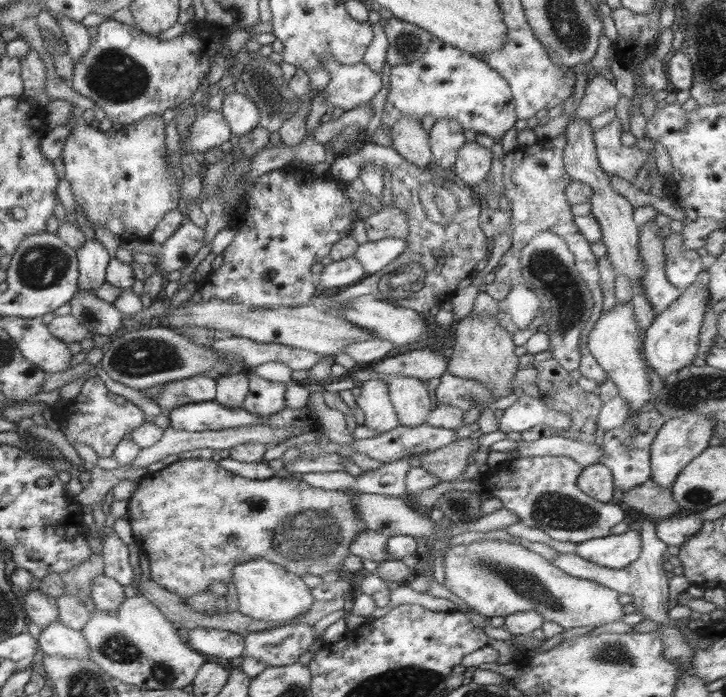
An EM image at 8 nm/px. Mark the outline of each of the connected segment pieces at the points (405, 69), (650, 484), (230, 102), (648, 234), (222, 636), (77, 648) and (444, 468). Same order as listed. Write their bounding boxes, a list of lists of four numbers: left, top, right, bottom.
[[380,37,515,142],[622,479,686,519],[220,91,259,136],[639,221,681,315],[186,628,244,660],[36,620,89,659],[419,437,475,481]]

